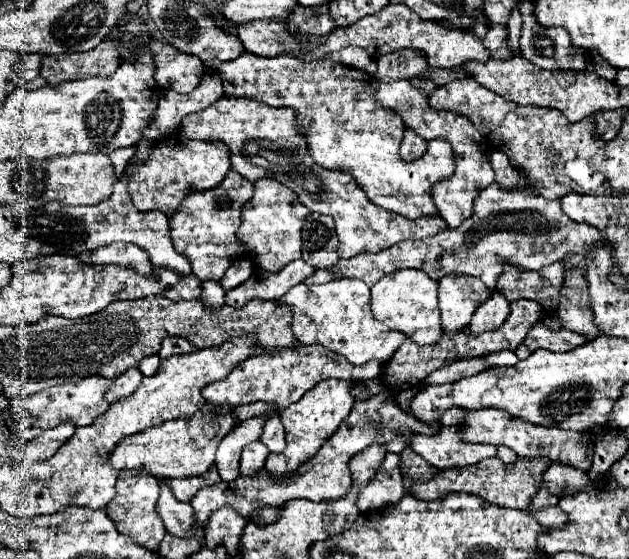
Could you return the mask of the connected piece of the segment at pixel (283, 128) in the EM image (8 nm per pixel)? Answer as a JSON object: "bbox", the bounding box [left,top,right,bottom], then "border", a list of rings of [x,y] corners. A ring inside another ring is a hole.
{"bbox":[181,97,447,259],"border":[[[221,97],[211,107],[191,113],[181,121],[181,133],[189,139],[221,141],[231,151],[233,169],[249,179],[251,183],[269,177],[291,187],[299,195],[299,201],[315,213],[331,215],[337,225],[339,235],[339,257],[351,259],[359,253],[379,253],[405,239],[425,239],[447,229],[441,217],[407,219],[397,213],[385,211],[383,207],[371,203],[361,191],[357,181],[345,171],[325,169],[315,163],[309,155],[305,129],[297,123],[297,113],[293,109],[275,109],[255,99]]]}

